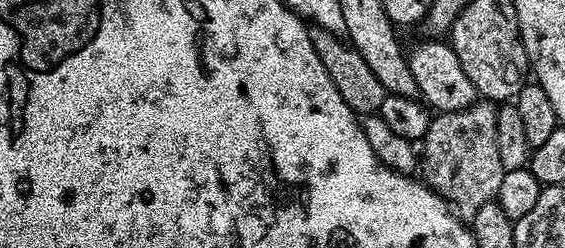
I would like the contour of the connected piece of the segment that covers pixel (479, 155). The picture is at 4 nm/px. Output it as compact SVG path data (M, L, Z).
M487 100L466 109L445 111L431 118L421 142L420 175L465 221L471 221L483 205L493 202L502 184L504 166L498 152L497 106Z

